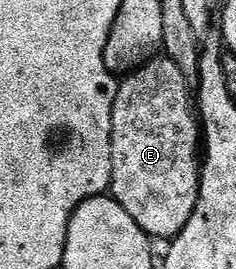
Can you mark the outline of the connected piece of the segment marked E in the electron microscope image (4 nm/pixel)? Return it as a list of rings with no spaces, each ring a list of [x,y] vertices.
[[[158,56],[124,77],[114,99],[110,195],[118,204],[125,206],[129,218],[133,218],[143,232],[152,238],[160,236],[164,242],[179,235],[179,231],[189,222],[199,197],[201,126],[189,91],[190,85],[181,68],[172,59]]]

